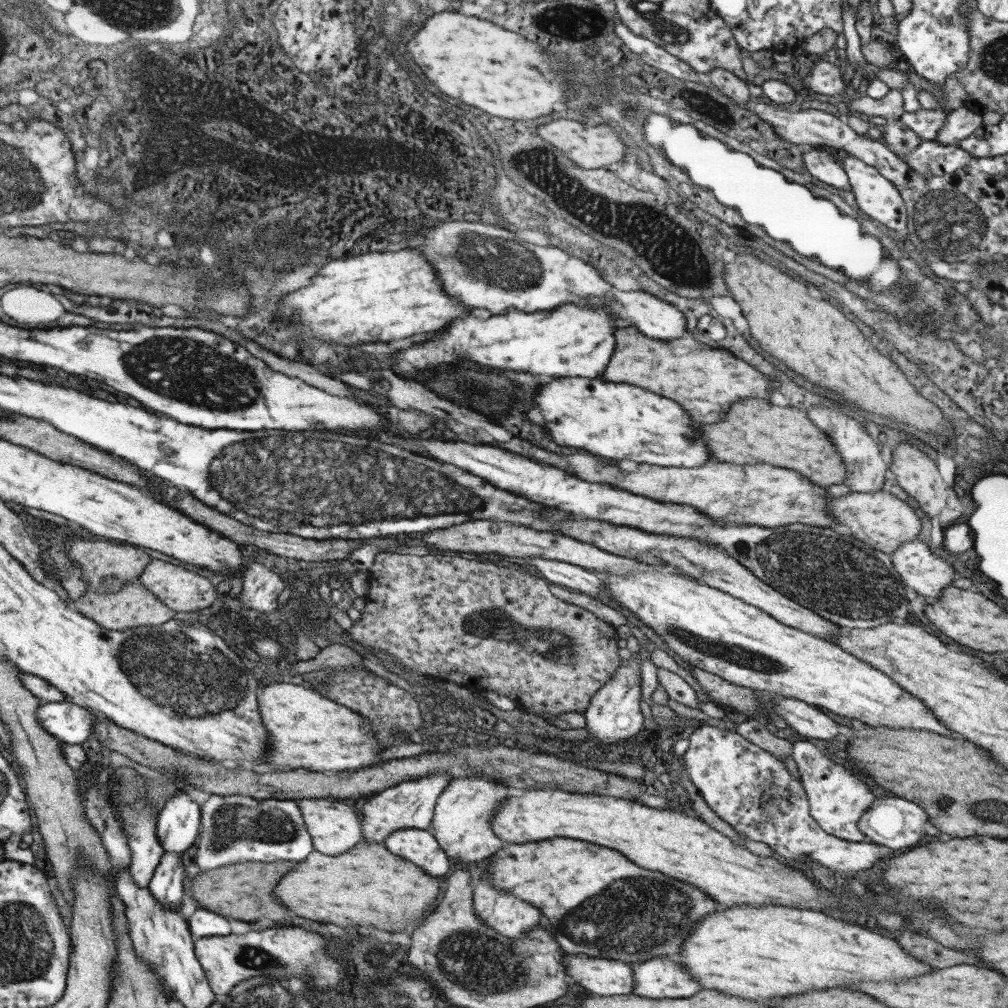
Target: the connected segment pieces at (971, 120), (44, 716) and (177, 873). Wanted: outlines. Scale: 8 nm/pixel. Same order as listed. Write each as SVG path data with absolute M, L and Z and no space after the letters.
M963 106L948 112L947 122L934 140L943 145L954 145L970 136L975 130L981 129L982 123L980 115Z
M62 701L38 705L36 718L44 730L62 743L81 744L94 732L94 713L84 706Z
M176 852L162 854L160 864L156 866L148 885L154 898L160 902L160 906L170 910L181 908L184 900L184 870L182 854L176 854Z

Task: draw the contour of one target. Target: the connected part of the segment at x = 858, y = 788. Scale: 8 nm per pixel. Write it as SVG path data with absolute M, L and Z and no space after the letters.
M813 740L808 741L796 741L794 743L794 749L792 749L792 757L798 772L800 772L801 783L804 790L807 792L810 814L814 820L820 825L822 830L825 830L828 834L846 840L848 842L862 842L866 840L866 836L858 830L858 820L862 817L862 813L872 805L872 802L878 799L868 784L864 783L864 774L854 770L850 766L846 768L842 764L838 764L831 760L830 753L837 751L838 748L834 743L825 743L821 746L820 743Z

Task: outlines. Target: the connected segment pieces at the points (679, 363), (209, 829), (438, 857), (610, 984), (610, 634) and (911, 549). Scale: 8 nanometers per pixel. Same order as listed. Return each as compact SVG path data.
M620 324L620 329L614 331L614 338L616 347L602 379L615 383L626 382L674 400L690 414L692 422L710 424L720 421L738 398L770 397L770 376L762 376L744 360L732 358L732 352L706 345L694 336L661 341L647 337L632 326Z
M214 794L200 810L202 822L194 845L198 848L195 861L201 871L238 862L300 862L314 851L297 801Z
M394 830L384 840L384 844L392 854L416 864L428 876L443 879L444 874L450 870L447 854L430 830Z
M566 954L562 964L566 966L568 976L572 976L574 982L578 982L592 995L620 996L632 993L632 968L624 962Z
M378 554L368 572L369 592L366 605L360 611L360 619L354 621L347 630L350 638L369 649L388 654L395 661L404 664L406 670L420 672L430 679L456 682L468 690L492 690L500 696L508 696L510 704L525 712L533 712L546 721L552 720L560 712L584 712L592 697L612 676L616 674L621 659L618 654L617 633L610 623L598 619L592 612L580 606L558 599L550 592L549 582L528 576L518 570L499 566L490 562L466 560L458 556L410 556L410 554Z
M923 541L900 543L899 548L896 548L890 556L892 565L900 574L904 586L912 588L915 595L938 599L941 593L946 588L950 588L956 579L956 572L952 570L952 566L932 554L929 546Z

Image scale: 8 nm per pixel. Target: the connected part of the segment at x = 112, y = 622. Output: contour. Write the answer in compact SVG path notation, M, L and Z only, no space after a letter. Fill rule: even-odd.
M52 575L43 586L56 592L56 595L64 600L73 611L84 614L86 618L90 618L90 620L100 622L105 629L122 631L126 630L126 628L138 626L165 626L165 622L172 620L174 614L178 613L174 612L174 610L170 610L164 602L160 602L160 600L154 597L148 590L145 590L141 586L139 578L137 578L135 582L123 585L119 592L101 594L86 593L78 600L69 598L69 595L62 587L60 578L54 575Z

